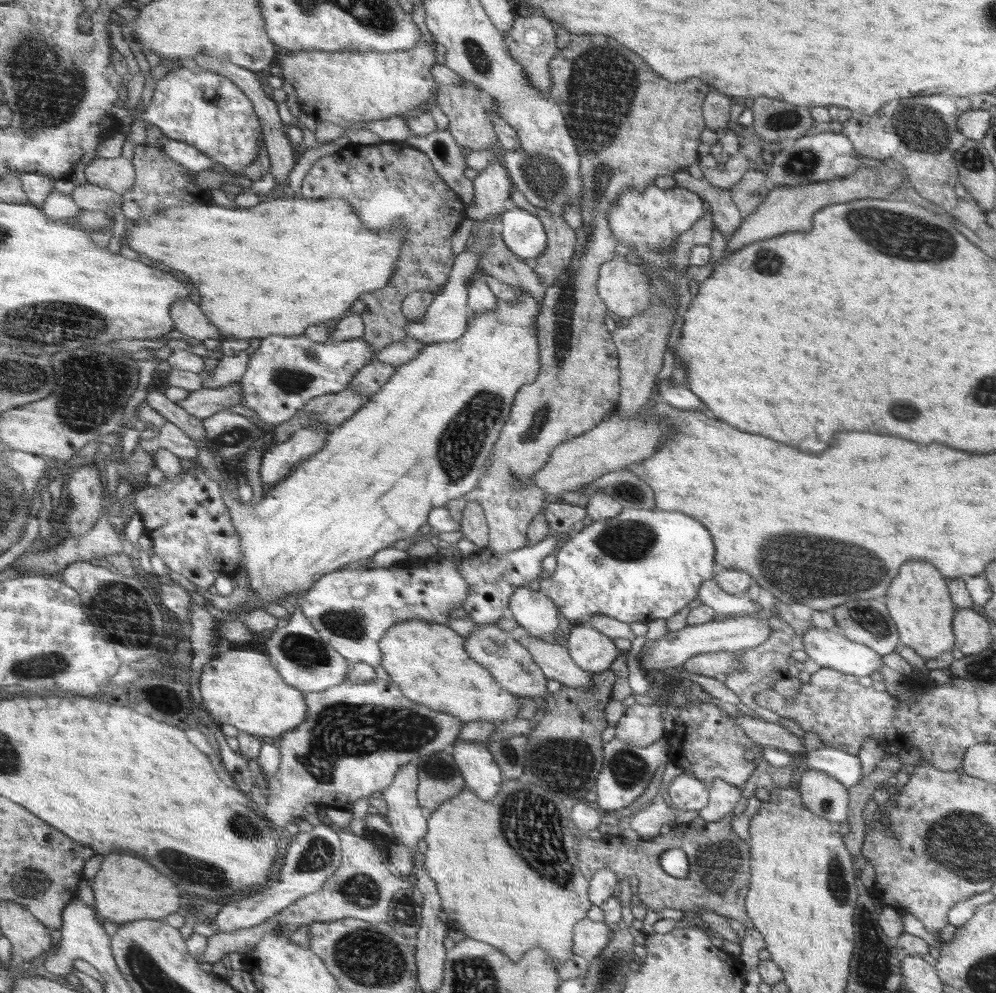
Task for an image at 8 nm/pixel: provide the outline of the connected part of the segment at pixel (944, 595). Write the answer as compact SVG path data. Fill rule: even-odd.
M926 562L904 564L904 568L900 568L900 576L896 576L896 584L892 584L883 600L898 629L901 646L909 646L924 660L938 659L940 654L950 653L955 635L952 634L954 606L944 578L936 572L932 564Z

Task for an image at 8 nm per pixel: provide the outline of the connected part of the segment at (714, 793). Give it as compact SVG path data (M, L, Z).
M714 779L710 788L710 802L706 807L700 809L699 817L708 822L722 822L724 818L731 817L736 813L743 803L742 787L726 782L724 779Z

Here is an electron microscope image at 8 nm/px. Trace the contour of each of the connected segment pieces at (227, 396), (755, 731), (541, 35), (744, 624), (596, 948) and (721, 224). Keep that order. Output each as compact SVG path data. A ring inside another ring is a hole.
M234 383L224 388L208 388L194 391L187 399L177 402L190 415L210 419L216 414L228 411L232 406L243 404L245 400L244 385Z
M750 715L730 716L736 725L744 729L744 733L752 741L764 746L774 747L788 751L790 754L801 755L804 750L803 739L782 727L776 722L768 722L760 717L754 718Z
M534 10L528 17L517 16L512 24L512 28L504 34L504 39L511 49L512 57L524 65L528 73L528 81L544 95L550 95L551 78L551 60L558 55L558 46L556 45L555 24L540 10ZM550 86L550 88L548 88Z
M742 614L741 616L728 616L726 620L710 621L704 624L686 626L678 631L670 631L656 640L647 639L637 656L640 668L649 671L666 668L680 668L688 659L704 653L720 651L742 651L754 648L764 643L772 634L774 627L770 627L768 616L756 617Z
M587 917L580 920L574 930L574 955L591 961L611 940L612 930L606 922L592 922Z
M686 170L677 171L673 174L678 187L686 188L697 196L703 197L704 201L712 206L712 218L715 228L720 234L732 236L737 228L743 223L743 216L740 214L736 204L731 200L730 190L720 190L712 186L708 180L696 179Z

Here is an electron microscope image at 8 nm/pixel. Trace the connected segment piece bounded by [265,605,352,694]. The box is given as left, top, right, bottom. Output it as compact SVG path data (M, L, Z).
M301 605L290 616L286 626L275 628L268 634L265 645L268 656L276 661L276 668L283 680L306 694L326 691L348 680L351 663L319 635L311 620L302 614Z

